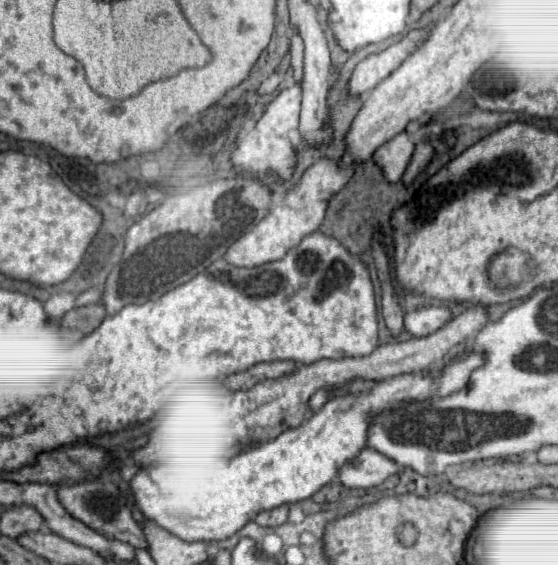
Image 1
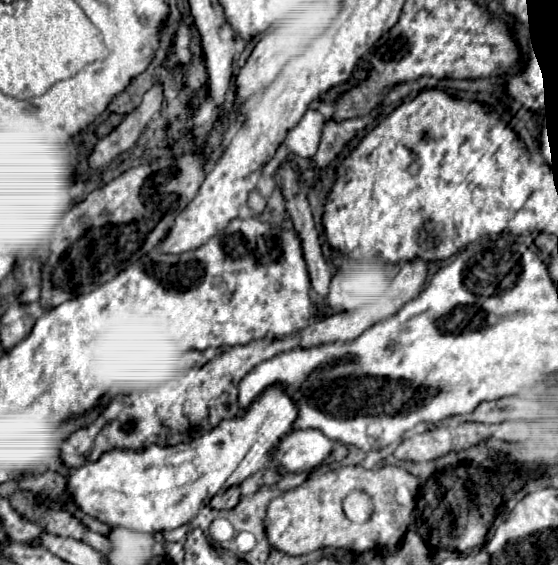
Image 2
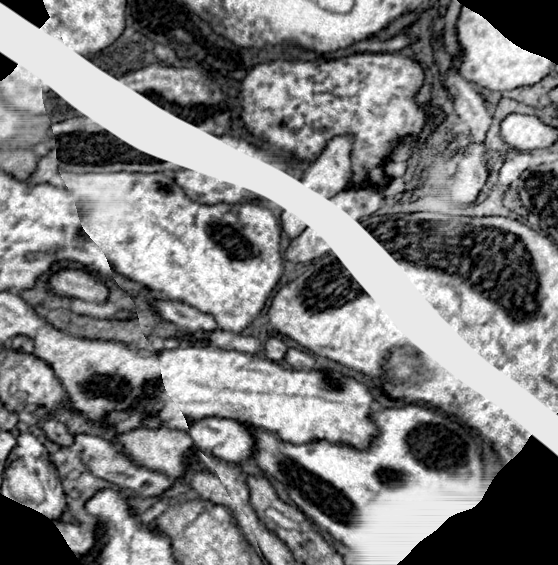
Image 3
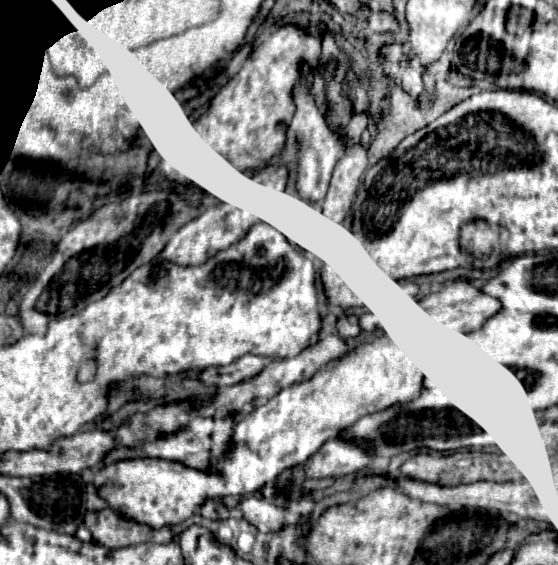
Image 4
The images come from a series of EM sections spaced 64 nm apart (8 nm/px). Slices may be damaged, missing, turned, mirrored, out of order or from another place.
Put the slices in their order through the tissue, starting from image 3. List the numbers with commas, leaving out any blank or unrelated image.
3, 4, 1, 2

